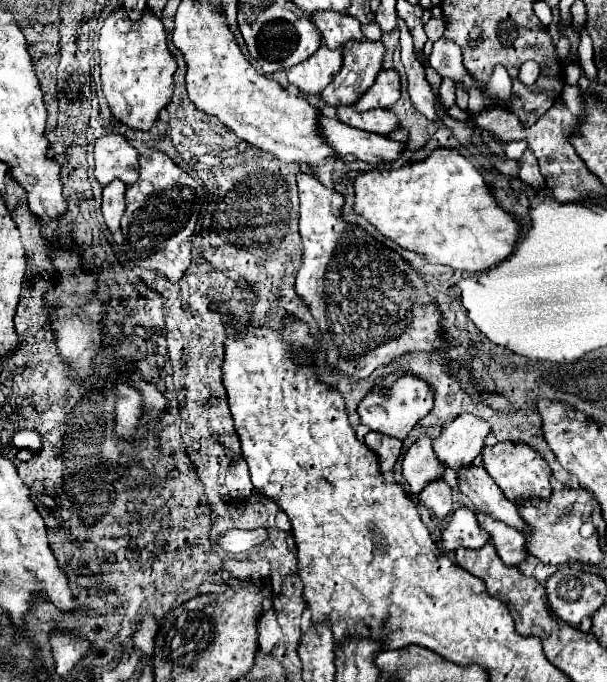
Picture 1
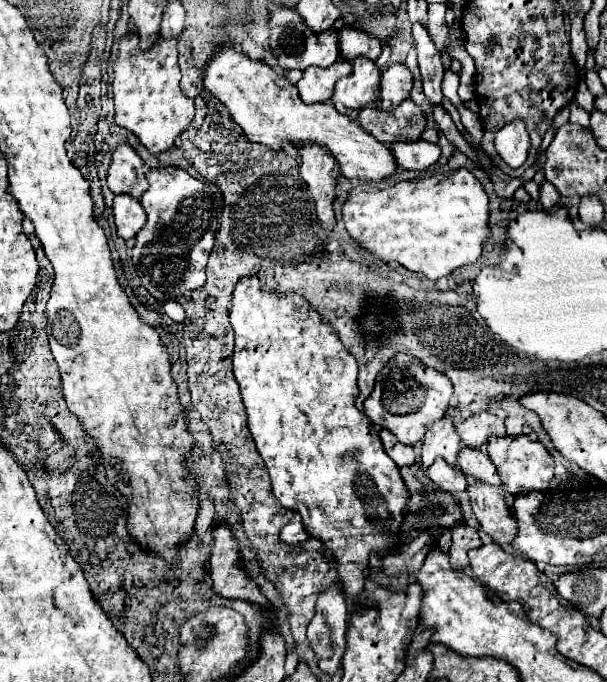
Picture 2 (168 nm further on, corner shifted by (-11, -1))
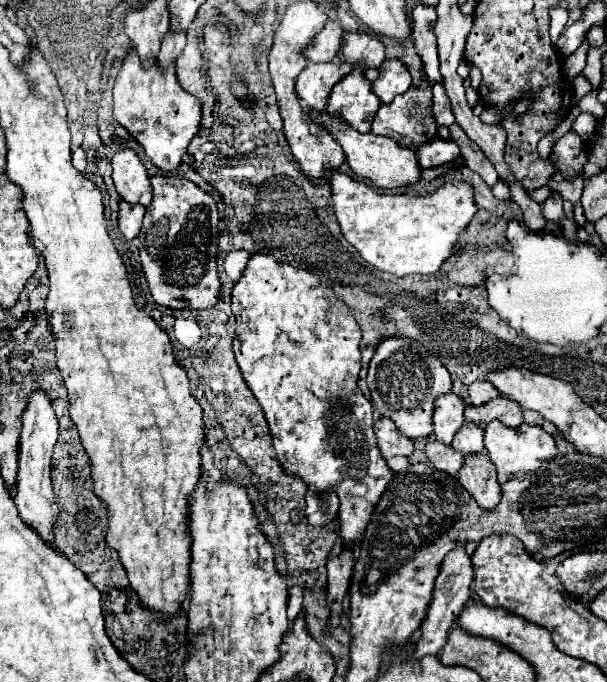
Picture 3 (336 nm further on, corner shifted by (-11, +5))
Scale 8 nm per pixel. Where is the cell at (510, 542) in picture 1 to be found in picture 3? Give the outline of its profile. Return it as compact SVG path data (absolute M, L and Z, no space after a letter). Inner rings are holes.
M486 455L466 457L458 473L458 481L482 509L494 509L498 505L502 489L496 479L496 467Z

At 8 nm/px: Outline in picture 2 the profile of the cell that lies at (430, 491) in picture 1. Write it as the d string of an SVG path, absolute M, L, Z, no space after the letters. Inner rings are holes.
M436 459L432 467L428 467L426 475L444 491L454 491L454 487L466 487L466 477L458 467L450 467L444 459Z

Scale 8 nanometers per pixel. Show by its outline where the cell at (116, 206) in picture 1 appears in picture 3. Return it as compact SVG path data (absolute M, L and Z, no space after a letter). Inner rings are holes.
M120 201L118 209L118 227L126 239L134 239L140 233L140 223L144 217L142 205L132 205L126 201Z

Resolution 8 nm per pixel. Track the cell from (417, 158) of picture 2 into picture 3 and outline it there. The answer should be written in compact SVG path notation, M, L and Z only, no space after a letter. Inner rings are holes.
M432 139L428 141L426 145L422 143L418 149L416 149L416 157L418 157L418 165L422 169L426 167L436 167L436 165L442 165L442 163L448 163L448 161L454 161L456 157L460 155L460 149L454 141L450 139Z

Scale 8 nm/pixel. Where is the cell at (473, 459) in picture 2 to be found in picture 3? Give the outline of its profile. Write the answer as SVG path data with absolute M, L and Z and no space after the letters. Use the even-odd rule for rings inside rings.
M464 425L460 433L456 433L456 441L452 441L452 447L460 451L462 455L480 455L484 453L484 431L476 425Z

